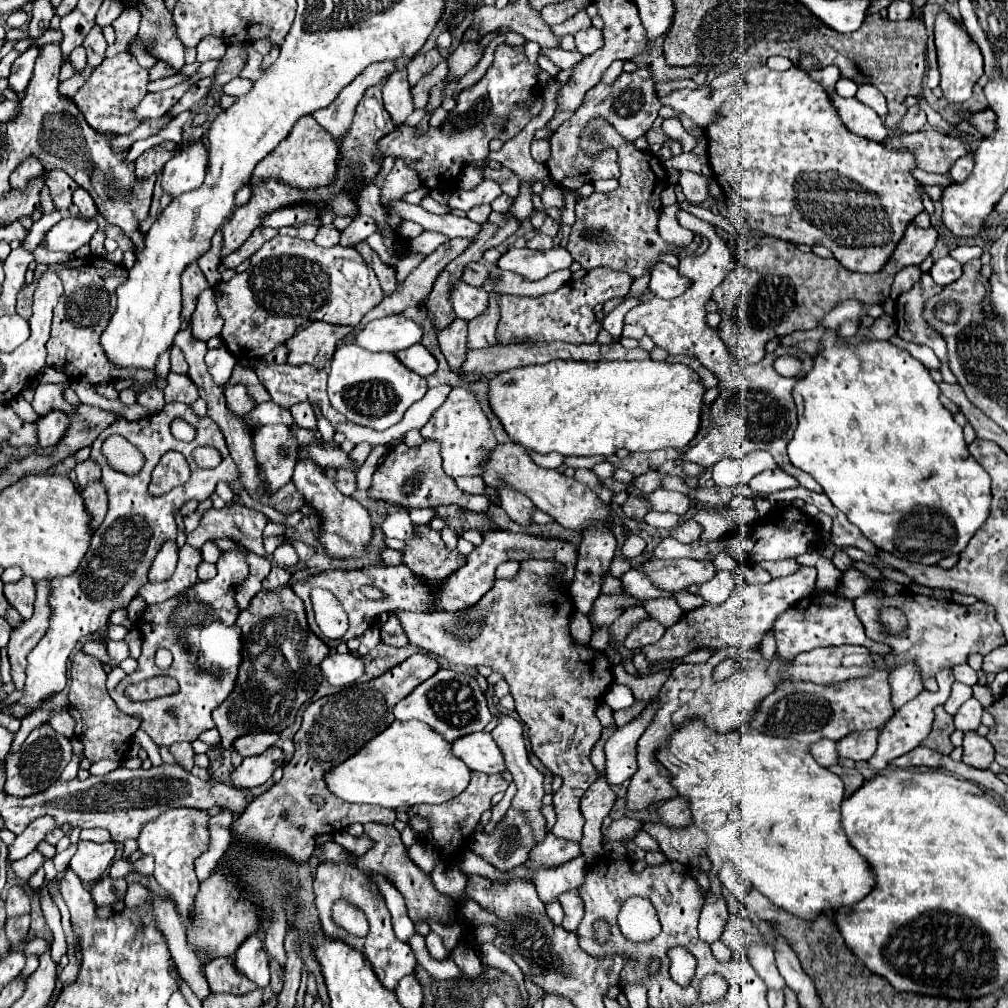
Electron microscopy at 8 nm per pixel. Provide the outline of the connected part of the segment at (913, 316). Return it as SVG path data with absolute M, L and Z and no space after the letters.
M922 274L922 278L900 298L896 300L896 324L898 324L898 336L906 342L916 342L916 344L926 344L934 350L940 362L948 362L946 356L946 342L944 338L930 328L930 324L924 320L924 306L930 296L936 296L942 290L930 274Z

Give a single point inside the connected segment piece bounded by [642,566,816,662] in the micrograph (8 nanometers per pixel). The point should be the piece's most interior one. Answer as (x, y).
(742, 621)

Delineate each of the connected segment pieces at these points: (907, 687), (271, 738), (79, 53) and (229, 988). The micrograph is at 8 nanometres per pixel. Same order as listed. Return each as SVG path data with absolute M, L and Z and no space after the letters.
M906 662L906 664L898 666L890 674L890 686L892 686L894 708L900 708L906 702L910 702L912 698L916 698L924 690L918 666L914 666L914 662Z
M246 734L234 742L234 750L246 758L246 756L256 756L262 754L268 746L276 744L280 734Z
M76 46L76 48L72 50L72 54L68 56L68 62L72 64L72 68L74 68L76 74L82 72L82 70L86 68L86 52L84 52L84 48L82 48L82 46Z
M222 956L222 958L214 958L210 960L206 966L206 978L210 984L212 992L230 992L230 994L248 994L252 990L256 990L254 982L242 978L242 974L238 974L234 960L230 956Z

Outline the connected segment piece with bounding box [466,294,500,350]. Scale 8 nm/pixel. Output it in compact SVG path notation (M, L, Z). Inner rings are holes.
M490 294L488 310L482 314L482 318L478 316L476 320L472 320L468 324L468 342L466 342L468 350L488 348L488 346L496 344L496 324L500 320L496 298L498 298L498 294Z

